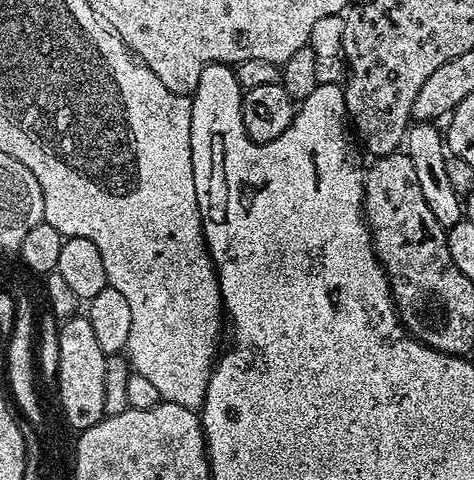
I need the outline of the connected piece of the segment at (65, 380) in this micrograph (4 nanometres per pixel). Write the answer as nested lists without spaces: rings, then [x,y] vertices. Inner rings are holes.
[[[86,316],[68,318],[58,327],[59,406],[75,432],[87,430],[105,416],[105,364],[107,355],[93,333]]]

